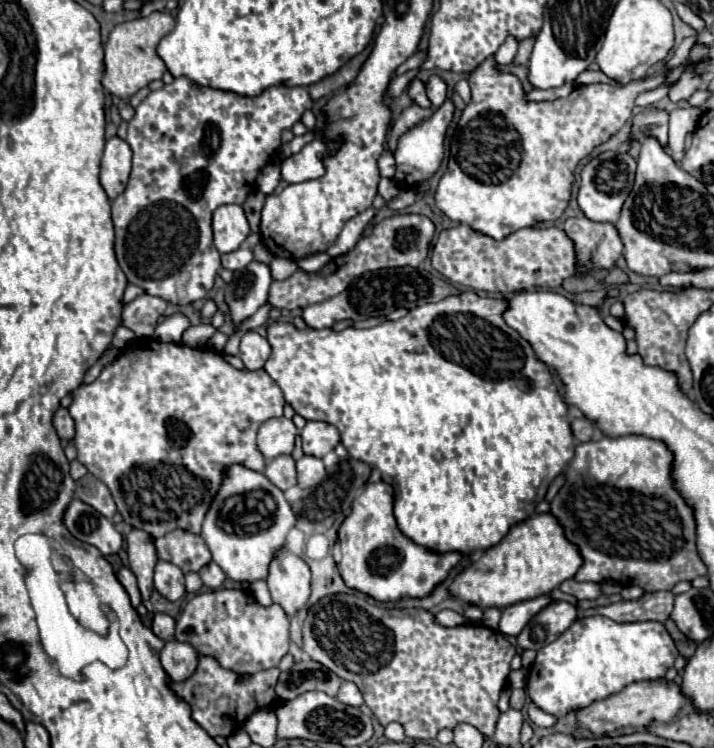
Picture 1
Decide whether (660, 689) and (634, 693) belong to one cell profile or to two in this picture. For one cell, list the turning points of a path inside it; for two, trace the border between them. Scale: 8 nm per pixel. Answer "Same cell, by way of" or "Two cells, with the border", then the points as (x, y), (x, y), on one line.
Same cell, by way of (646, 693)

